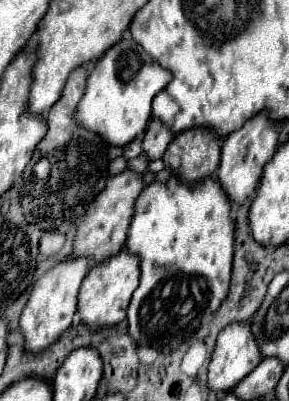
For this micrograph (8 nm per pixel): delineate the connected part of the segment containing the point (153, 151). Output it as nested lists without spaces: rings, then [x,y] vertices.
[[[152,119],[144,131],[142,149],[150,157],[150,161],[154,161],[154,159],[160,159],[164,155],[168,143],[172,139],[174,139],[174,133],[160,119]]]

